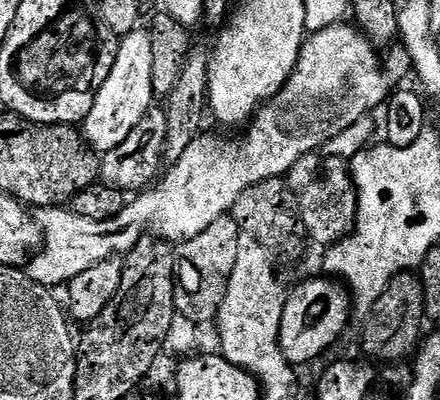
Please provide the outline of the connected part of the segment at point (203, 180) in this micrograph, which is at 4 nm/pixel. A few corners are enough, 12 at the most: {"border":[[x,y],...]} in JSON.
{"border":[[312,33],[238,140],[197,136],[115,218],[36,209],[57,290],[146,234],[184,242],[380,109],[411,72]]}

